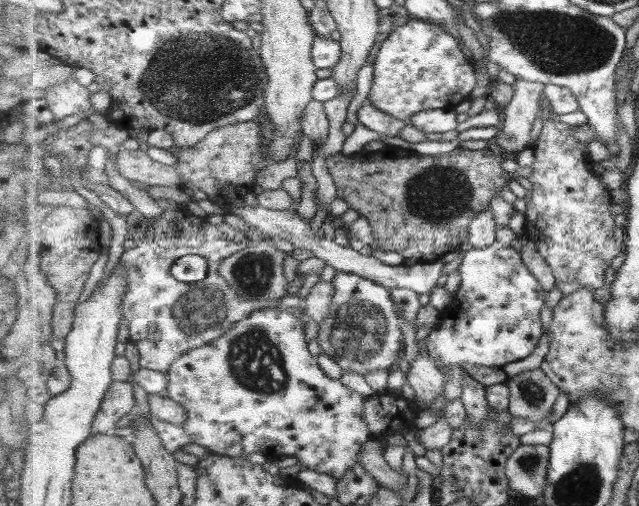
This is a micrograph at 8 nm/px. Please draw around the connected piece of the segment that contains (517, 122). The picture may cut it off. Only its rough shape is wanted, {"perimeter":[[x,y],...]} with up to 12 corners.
{"perimeter":[[518,77],[496,146],[530,147],[545,85]]}

